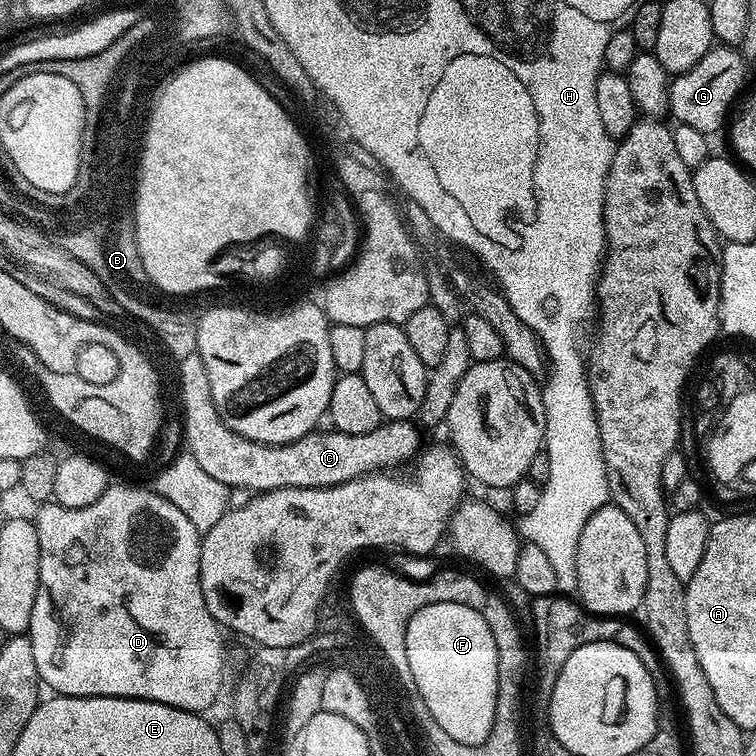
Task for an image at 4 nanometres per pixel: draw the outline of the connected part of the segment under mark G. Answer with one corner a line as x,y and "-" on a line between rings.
714,46
690,70
679,73
668,85
670,116
676,124
685,124
693,130
713,134
729,119
728,111
744,84
746,61
732,46

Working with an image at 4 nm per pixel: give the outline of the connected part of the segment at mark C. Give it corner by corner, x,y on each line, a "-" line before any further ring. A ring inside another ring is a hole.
185,392
185,400
192,403
182,416
184,436
188,439
187,451
191,452
194,458
198,458
198,463
202,470
206,470
206,474
218,478
218,482
222,482
229,490
249,488
249,493
259,494
279,488
333,488
359,476
367,476
381,470
399,469
407,465
422,448
421,429
412,420
382,422
377,428
370,430
370,434
342,434
335,430
327,430
328,432
317,430
289,444
256,444
253,440
234,434
225,426
210,392

